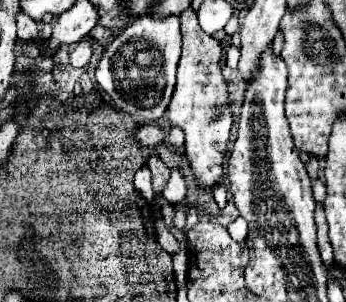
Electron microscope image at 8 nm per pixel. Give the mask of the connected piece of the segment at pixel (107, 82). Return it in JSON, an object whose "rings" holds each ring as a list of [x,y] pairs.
{"rings":[[[141,17],[127,29],[123,29],[107,47],[97,65],[95,79],[101,89],[111,97],[111,103],[141,123],[155,123],[167,111],[173,87],[175,71],[181,57],[181,31],[179,17],[167,17],[153,21]]]}

